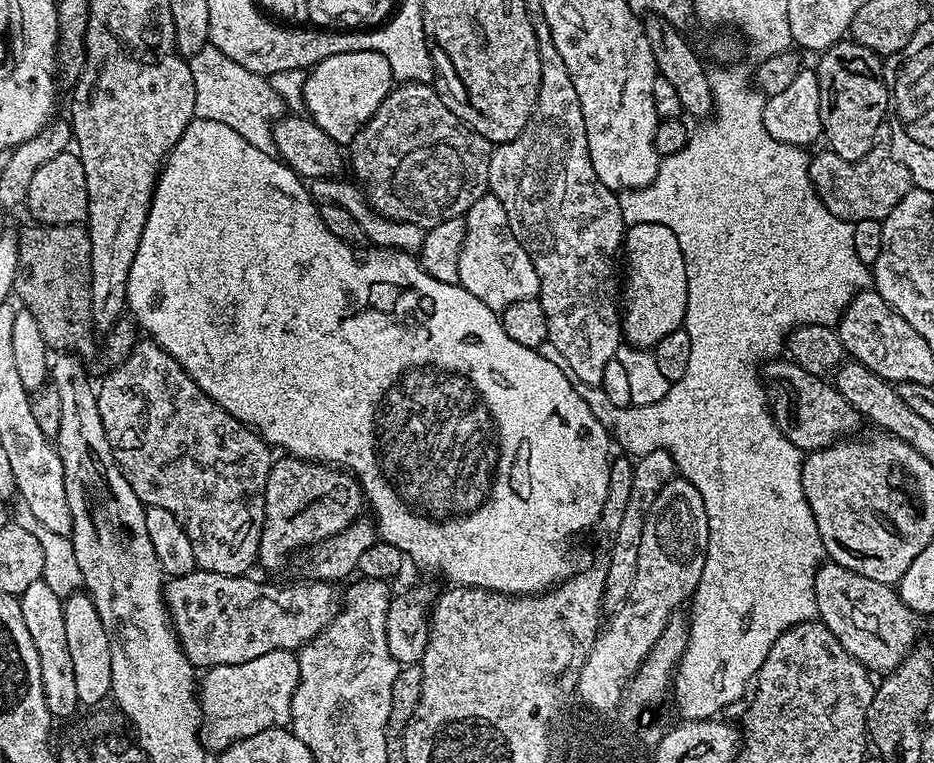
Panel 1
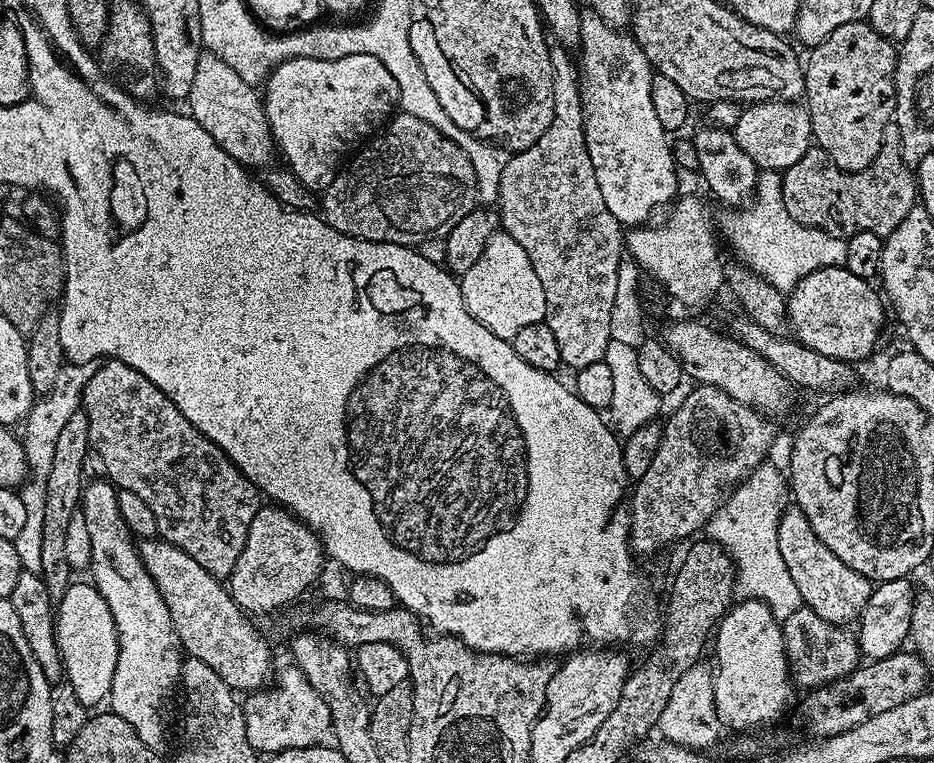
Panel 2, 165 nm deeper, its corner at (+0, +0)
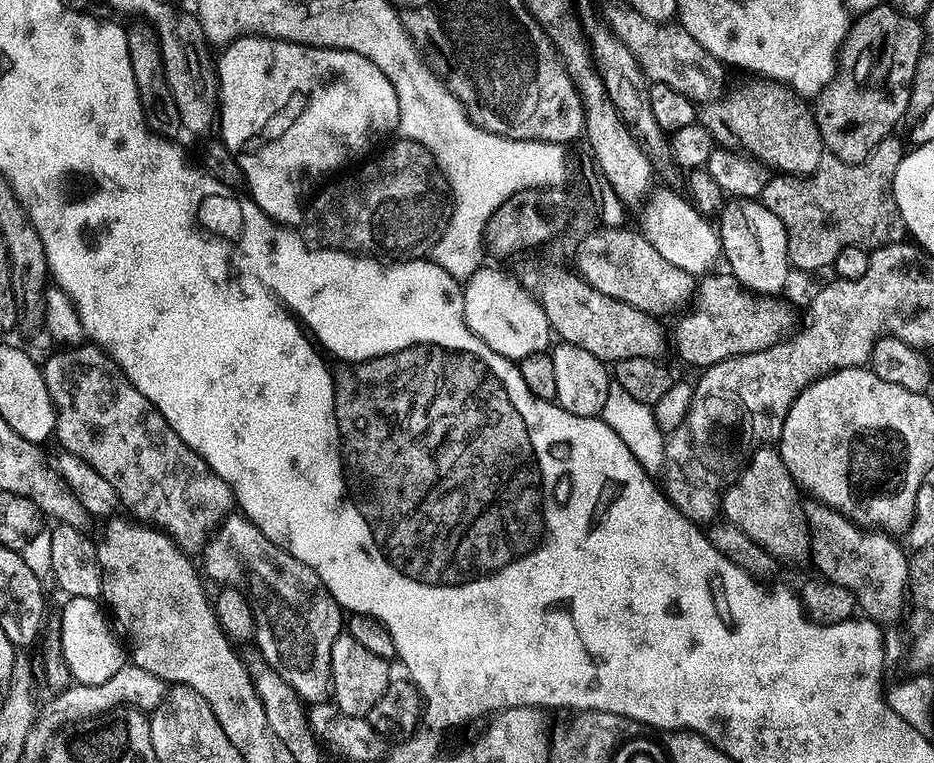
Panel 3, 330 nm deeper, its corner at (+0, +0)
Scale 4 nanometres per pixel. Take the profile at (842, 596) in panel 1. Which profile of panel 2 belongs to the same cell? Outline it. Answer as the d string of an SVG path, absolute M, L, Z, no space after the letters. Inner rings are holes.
M795 506L789 507L780 517L778 548L782 550L782 560L786 562L786 570L790 570L790 578L794 578L794 586L798 586L798 594L803 607L814 610L814 614L821 615L822 618L826 618L826 622L831 624L848 626L851 625L851 620L852 623L859 621L860 613L864 611L873 594L873 581L858 574L858 570L850 570L850 566L846 566L846 562L842 562L842 558L838 558L838 554L834 554L830 546L826 546L816 537L802 509Z

